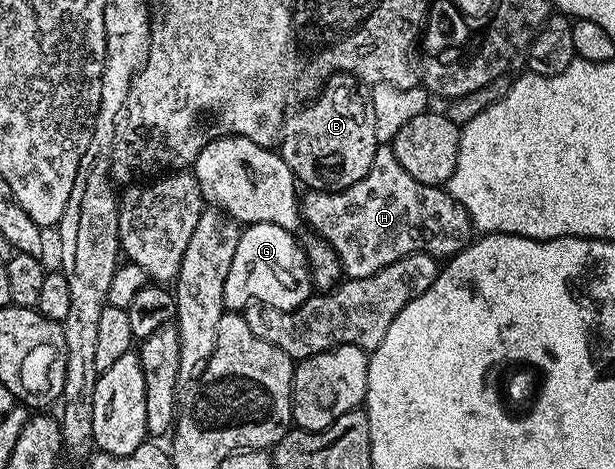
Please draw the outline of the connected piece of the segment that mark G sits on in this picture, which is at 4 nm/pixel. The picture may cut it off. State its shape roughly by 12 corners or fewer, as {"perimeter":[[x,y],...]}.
{"perimeter":[[252,224],[224,280],[224,307],[294,310],[312,293],[301,241]]}

